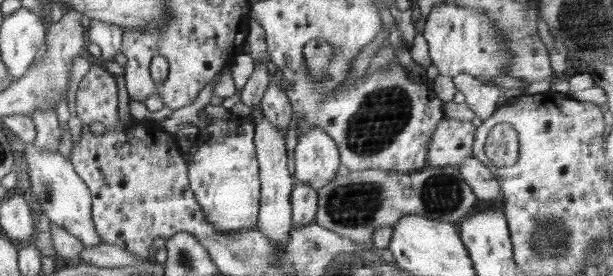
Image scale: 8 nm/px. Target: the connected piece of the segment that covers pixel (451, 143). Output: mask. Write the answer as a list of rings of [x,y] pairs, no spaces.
[[[443,118],[432,134],[428,166],[449,167],[475,159],[474,142],[478,127],[471,121]]]

